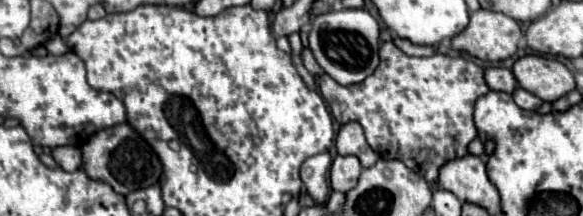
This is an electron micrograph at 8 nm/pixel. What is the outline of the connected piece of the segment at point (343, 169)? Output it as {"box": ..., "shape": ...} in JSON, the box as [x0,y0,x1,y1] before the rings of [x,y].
{"box":[331,155,363,193],"shape":[[[337,155],[331,165],[333,191],[343,191],[343,193],[351,191],[351,187],[355,187],[355,183],[359,181],[361,171],[363,171],[363,167],[355,155],[345,155],[345,157]]]}

